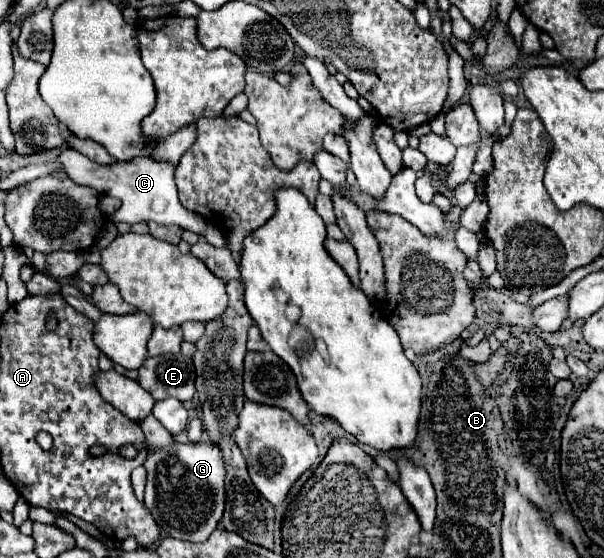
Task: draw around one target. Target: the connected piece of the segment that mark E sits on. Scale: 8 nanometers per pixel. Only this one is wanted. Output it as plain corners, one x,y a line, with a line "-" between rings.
182,353
148,357
138,369
138,383
156,399
178,397
190,401
194,397
194,365

